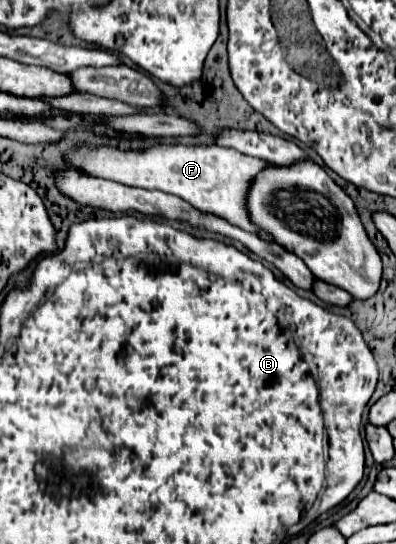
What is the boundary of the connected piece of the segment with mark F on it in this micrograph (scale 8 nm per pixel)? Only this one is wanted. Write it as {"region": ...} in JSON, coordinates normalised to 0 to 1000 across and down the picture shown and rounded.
{"region":[[[391,267],[376,278],[306,278],[306,274],[199,274],[169,281],[169,296],[184,307],[210,311],[220,322],[280,329],[331,344],[361,347],[402,347],[432,358],[467,366],[477,377],[503,384],[508,392],[528,392],[568,403],[573,410],[654,432],[664,443],[689,447],[689,436],[669,428],[654,414],[634,410],[624,388],[624,358],[634,336],[654,322],[654,314],[684,307],[689,300],[614,285],[593,274],[573,270],[467,270],[467,267]]]}

